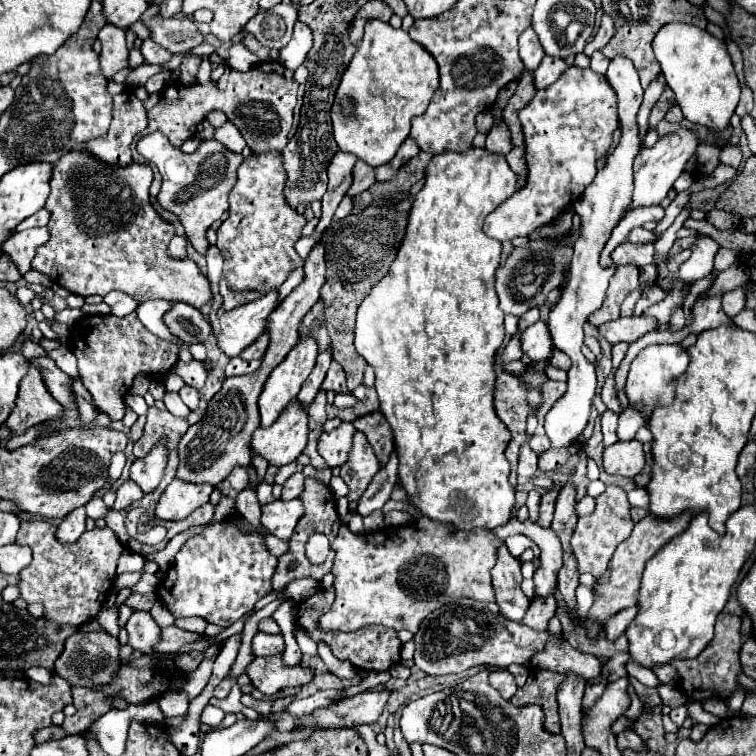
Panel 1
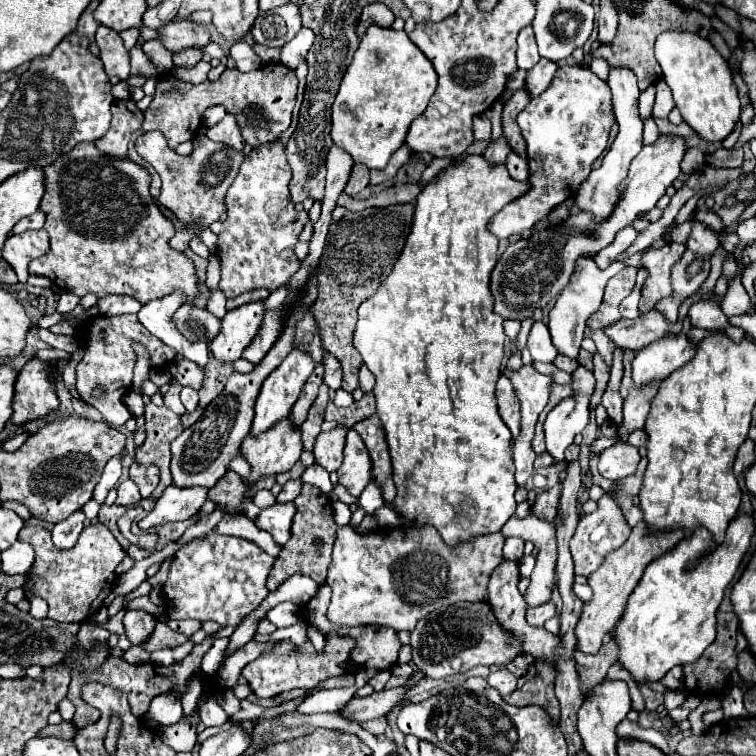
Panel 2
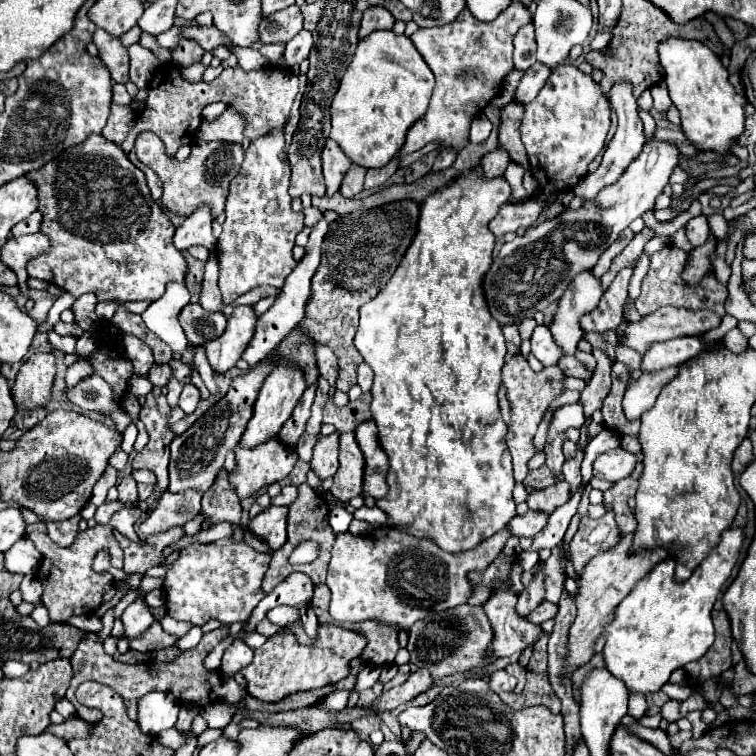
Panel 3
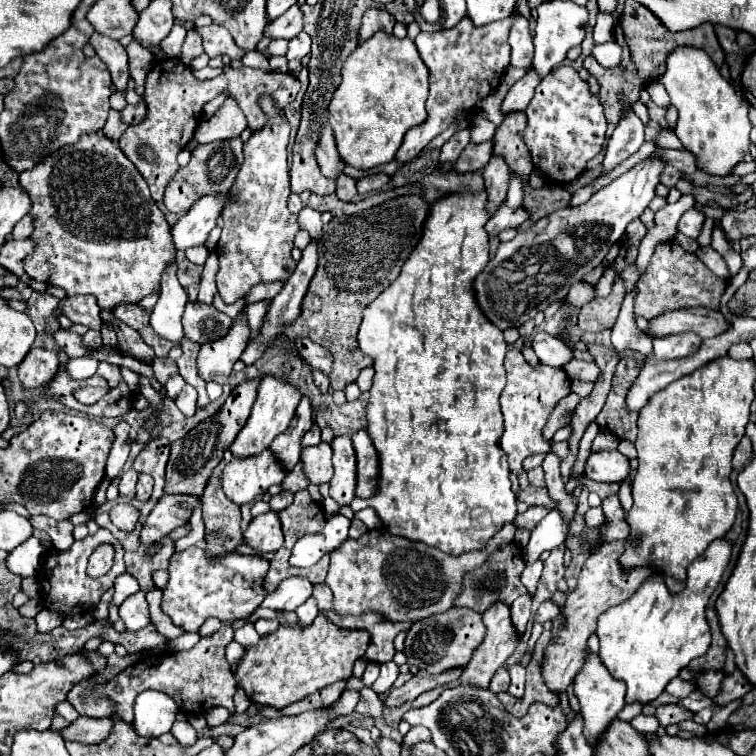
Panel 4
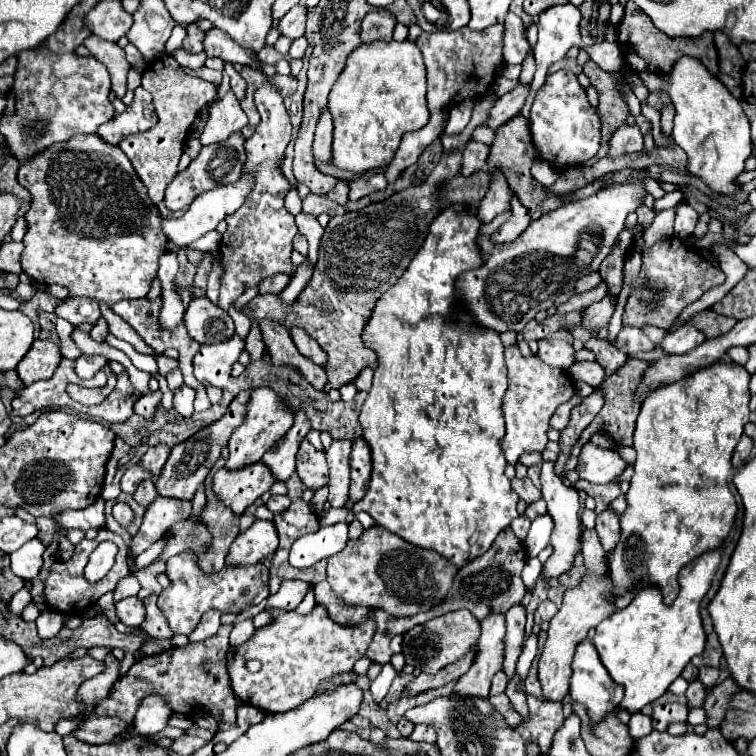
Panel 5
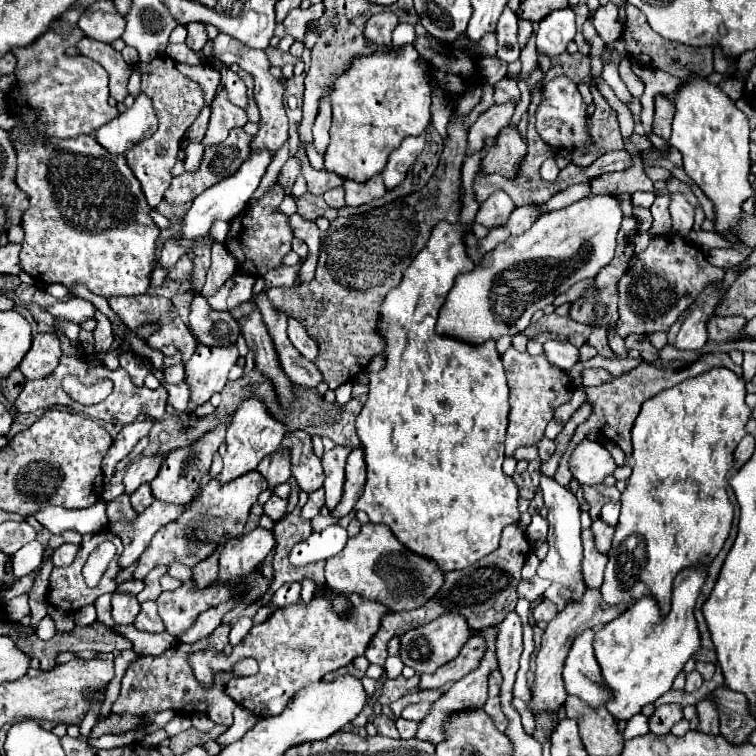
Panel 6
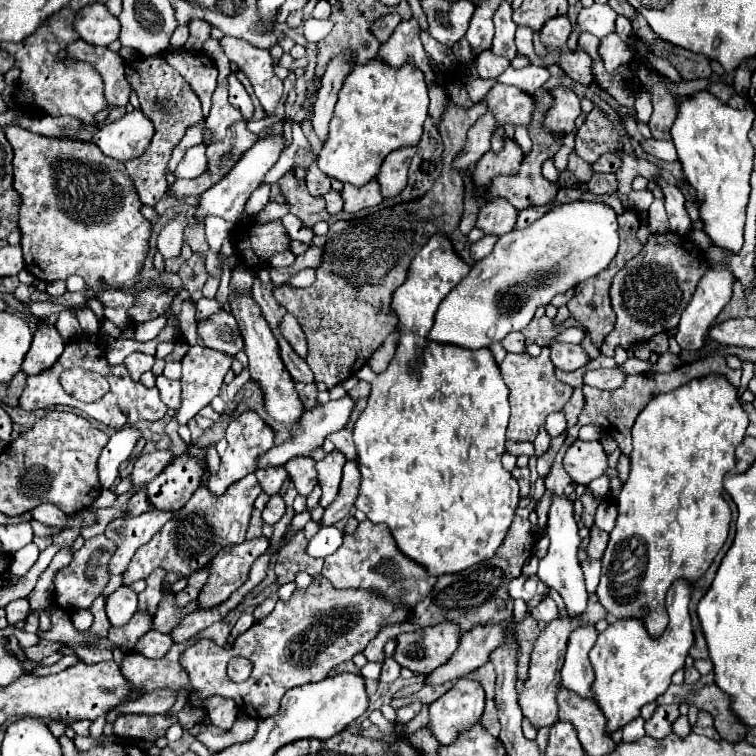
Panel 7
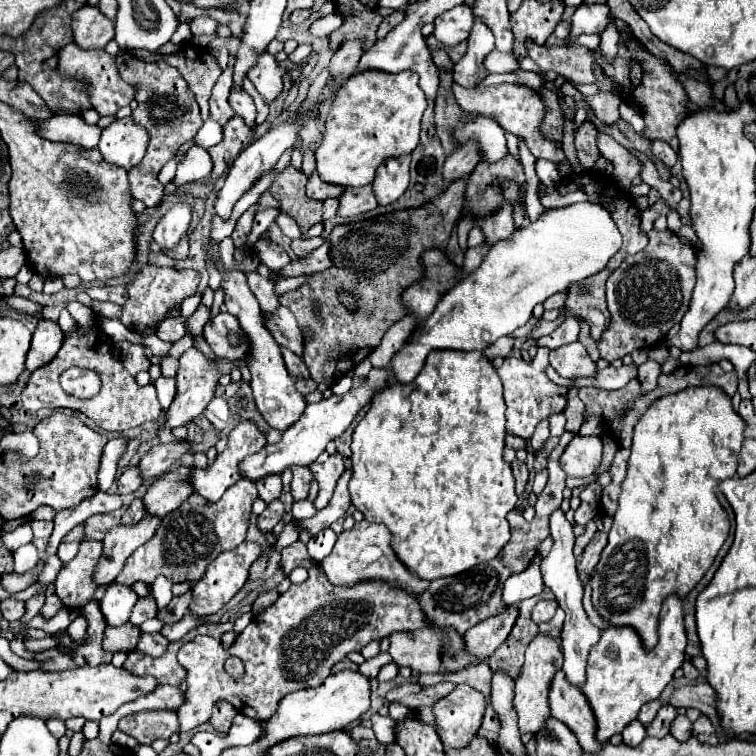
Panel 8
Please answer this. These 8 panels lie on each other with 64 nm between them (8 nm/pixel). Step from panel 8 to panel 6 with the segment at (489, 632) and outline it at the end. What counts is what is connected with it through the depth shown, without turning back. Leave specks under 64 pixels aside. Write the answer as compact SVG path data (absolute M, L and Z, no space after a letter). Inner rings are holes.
M476 634L474 638L470 638L470 642L466 642L466 648L462 648L462 654L458 654L458 658L454 658L452 662L448 662L446 666L438 668L434 674L422 674L420 676L420 690L426 688L440 688L446 682L456 682L460 678L464 678L466 674L470 674L474 668L478 668L478 662L484 654L484 642L482 638Z

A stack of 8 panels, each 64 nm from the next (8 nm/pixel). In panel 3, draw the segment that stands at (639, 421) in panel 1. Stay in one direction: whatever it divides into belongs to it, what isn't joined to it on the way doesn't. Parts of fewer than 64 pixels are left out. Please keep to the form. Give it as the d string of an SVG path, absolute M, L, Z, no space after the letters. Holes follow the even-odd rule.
M678 368L662 370L660 374L642 374L624 394L624 414L628 420L640 420L640 416L650 410L666 384L666 380L674 378Z

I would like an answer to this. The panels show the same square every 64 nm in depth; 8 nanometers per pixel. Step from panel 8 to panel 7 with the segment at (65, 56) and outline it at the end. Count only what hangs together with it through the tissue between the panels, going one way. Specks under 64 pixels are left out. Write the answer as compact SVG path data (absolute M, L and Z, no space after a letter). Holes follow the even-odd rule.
M82 40L68 45L68 56L76 60L86 60L98 68L104 78L104 94L108 104L126 106L130 98L130 84L124 76L124 60L110 48L92 46Z

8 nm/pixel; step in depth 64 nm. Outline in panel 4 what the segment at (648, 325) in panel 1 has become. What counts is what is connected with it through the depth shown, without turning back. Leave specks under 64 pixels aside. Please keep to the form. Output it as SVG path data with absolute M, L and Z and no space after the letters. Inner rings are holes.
M682 308L682 310L668 310L660 316L650 320L650 332L646 332L652 338L670 336L670 334L682 334L682 332L694 332L702 340L714 338L726 330L726 316L722 312L714 312L710 308Z

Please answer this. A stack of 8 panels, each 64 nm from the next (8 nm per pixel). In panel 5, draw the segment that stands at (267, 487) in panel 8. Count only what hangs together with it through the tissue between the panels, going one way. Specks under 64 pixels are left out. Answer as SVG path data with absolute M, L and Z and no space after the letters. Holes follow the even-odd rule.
M304 410L296 412L294 418L294 426L288 430L288 434L284 434L278 444L274 444L264 456L262 462L266 460L266 464L270 466L270 472L276 476L276 480L288 480L294 470L296 470L296 454L298 454L298 446L302 442L302 438L310 432L310 420L308 414Z

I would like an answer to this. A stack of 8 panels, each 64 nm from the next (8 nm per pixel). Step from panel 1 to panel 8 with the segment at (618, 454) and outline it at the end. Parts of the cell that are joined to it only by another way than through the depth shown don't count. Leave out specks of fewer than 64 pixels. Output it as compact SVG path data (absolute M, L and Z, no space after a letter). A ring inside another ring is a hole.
M576 436L564 450L560 466L568 476L594 478L602 464L602 440L596 436Z

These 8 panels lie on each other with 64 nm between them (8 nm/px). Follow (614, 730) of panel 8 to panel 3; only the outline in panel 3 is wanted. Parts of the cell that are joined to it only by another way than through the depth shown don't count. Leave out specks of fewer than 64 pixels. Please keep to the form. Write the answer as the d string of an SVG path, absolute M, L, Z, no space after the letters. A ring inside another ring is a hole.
M744 526L728 528L722 534L722 542L716 546L714 554L708 556L684 582L674 578L676 558L668 556L666 560L658 562L658 566L654 566L620 602L614 622L606 626L606 646L602 654L608 672L624 680L628 690L642 694L656 692L662 688L662 684L666 684L676 668L700 660L706 654L714 642L714 624L710 612L740 558L744 540Z

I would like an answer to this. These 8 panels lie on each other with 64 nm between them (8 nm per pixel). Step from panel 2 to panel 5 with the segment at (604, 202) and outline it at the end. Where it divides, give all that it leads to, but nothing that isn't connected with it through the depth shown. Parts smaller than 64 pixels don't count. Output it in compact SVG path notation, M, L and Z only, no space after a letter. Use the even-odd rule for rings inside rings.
M636 124L620 126L610 138L610 158L620 158L624 154L634 154L642 150L642 132Z

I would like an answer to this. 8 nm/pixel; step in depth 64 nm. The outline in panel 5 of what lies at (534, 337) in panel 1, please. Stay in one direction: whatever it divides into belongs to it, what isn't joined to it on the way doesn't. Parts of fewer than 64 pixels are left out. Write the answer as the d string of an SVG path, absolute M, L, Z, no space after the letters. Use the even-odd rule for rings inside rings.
M542 338L538 340L538 358L542 358L550 366L568 370L574 362L574 348L572 344L558 338Z

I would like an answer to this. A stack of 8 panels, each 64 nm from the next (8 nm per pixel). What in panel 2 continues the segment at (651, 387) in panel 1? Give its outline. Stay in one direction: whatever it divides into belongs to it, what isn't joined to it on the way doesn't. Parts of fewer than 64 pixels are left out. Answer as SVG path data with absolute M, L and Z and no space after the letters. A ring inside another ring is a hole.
M684 334L674 340L652 342L632 360L634 388L648 388L652 382L668 378L674 370L682 368L694 356L694 346Z

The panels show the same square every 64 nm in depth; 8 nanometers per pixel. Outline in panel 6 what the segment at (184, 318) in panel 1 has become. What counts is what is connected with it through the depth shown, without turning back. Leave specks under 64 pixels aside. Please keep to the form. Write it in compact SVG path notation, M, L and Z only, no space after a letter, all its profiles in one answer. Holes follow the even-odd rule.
M196 294L190 304L190 330L200 344L232 346L238 338L238 322L228 312L210 310L208 300Z

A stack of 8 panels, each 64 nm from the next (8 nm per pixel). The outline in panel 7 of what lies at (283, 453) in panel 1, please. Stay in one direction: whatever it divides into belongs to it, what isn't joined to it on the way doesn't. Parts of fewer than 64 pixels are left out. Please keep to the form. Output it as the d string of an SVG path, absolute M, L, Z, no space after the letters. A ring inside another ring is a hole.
M248 474L246 478L234 482L226 488L224 494L216 496L206 486L200 486L194 496L186 502L186 506L178 512L174 512L174 518L166 522L154 538L134 554L128 570L124 572L124 584L132 584L136 580L144 580L152 570L158 566L170 570L178 570L184 578L188 578L194 570L200 570L206 566L224 546L240 544L246 536L246 528L250 522L250 514L254 508L254 500L262 492L260 482L254 474Z

